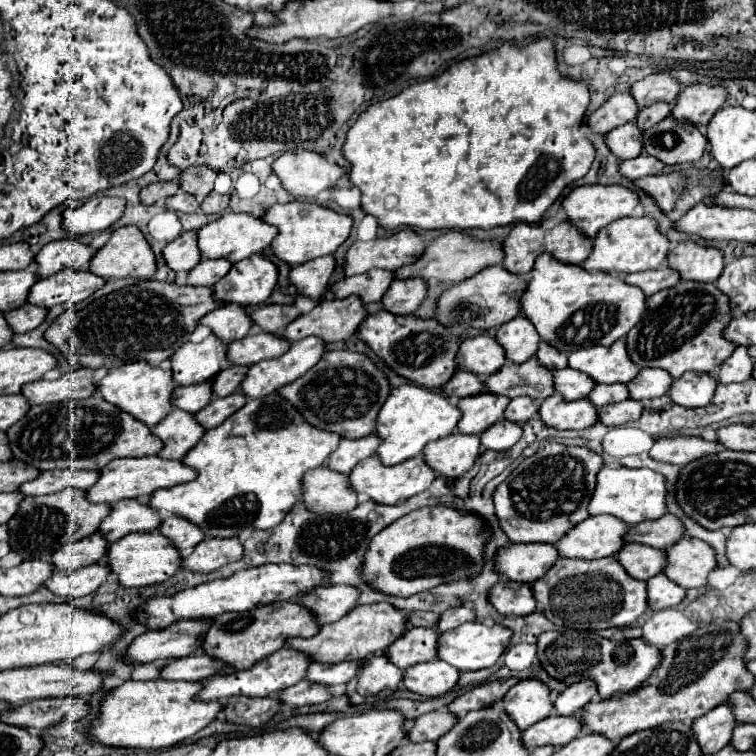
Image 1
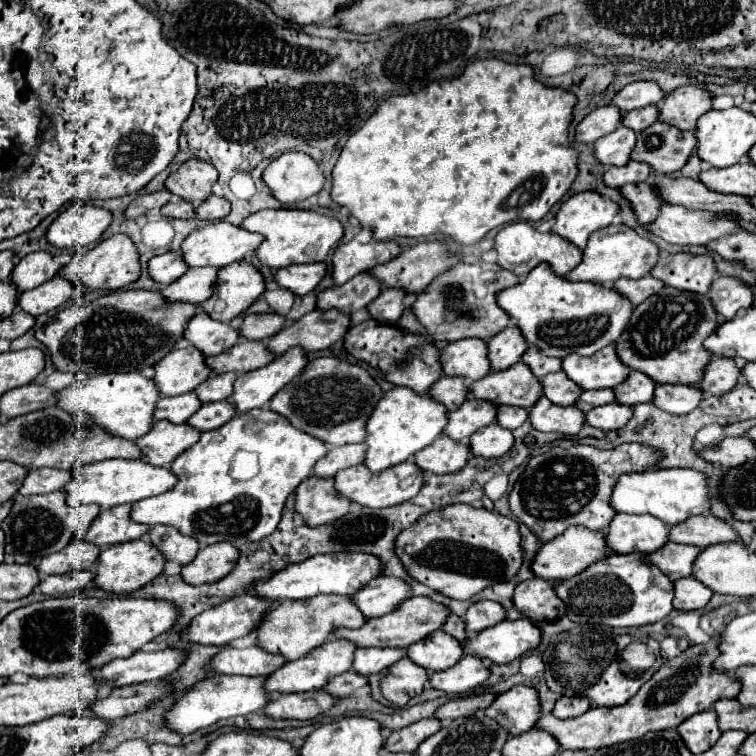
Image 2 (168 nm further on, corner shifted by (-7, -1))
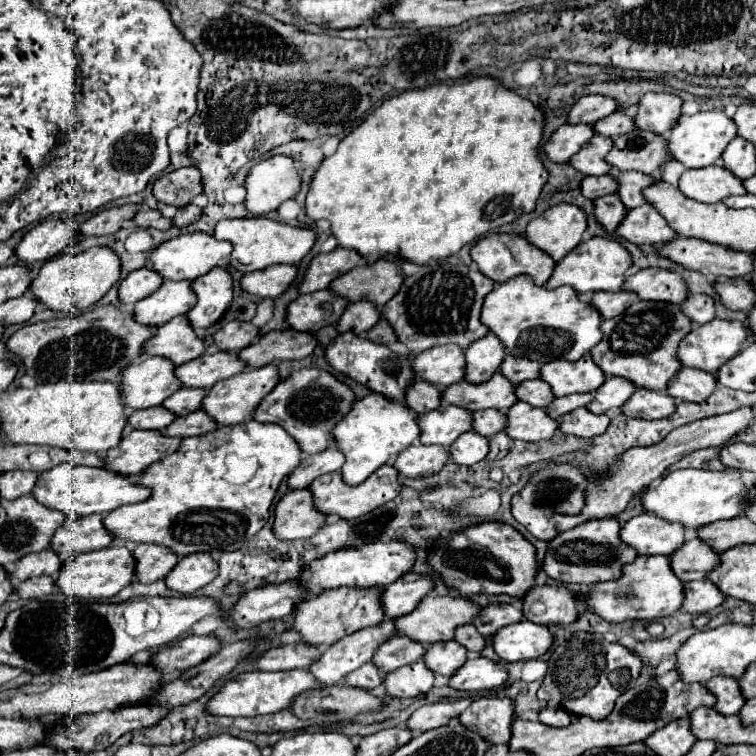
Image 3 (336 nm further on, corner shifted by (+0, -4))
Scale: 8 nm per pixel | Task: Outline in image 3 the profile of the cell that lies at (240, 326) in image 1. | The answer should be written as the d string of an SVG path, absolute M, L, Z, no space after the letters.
M176 316L170 322L154 330L154 334L142 344L146 356L164 356L180 366L204 354L204 342L194 334L184 316Z

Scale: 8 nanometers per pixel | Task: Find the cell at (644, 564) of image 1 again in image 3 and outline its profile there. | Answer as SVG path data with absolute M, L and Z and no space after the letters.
M700 538L688 540L680 550L670 556L672 570L682 582L702 580L710 570L720 564L720 554L710 548L710 544L702 542Z

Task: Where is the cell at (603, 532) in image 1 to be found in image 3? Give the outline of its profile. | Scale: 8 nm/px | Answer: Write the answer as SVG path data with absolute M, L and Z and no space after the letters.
M640 514L626 522L620 530L620 536L626 544L634 546L638 554L674 554L684 544L684 526L680 522L666 522L664 518L658 518L654 514Z

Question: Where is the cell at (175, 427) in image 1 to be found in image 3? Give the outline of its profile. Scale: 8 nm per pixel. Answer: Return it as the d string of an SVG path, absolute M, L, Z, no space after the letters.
M160 430L126 432L122 442L104 454L104 468L122 476L138 476L152 462L176 452L180 442L180 438L162 436Z

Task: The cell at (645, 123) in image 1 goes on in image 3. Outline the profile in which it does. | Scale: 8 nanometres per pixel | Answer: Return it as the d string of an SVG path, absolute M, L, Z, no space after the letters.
M614 112L594 124L594 132L608 138L618 138L622 134L628 134L632 128L634 128L634 120L620 112Z

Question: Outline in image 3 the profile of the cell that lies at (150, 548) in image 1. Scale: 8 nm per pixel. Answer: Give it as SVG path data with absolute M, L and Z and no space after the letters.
M102 548L102 550L94 550L94 552L84 552L84 554L76 554L72 560L68 560L58 578L56 578L56 586L60 586L60 590L70 596L70 598L84 598L84 600L106 600L116 596L124 586L128 586L134 578L134 556L126 550L126 548Z

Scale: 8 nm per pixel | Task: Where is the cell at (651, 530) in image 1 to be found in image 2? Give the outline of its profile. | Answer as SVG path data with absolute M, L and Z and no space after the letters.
M693 515L691 519L685 519L685 523L679 523L677 527L669 529L669 541L689 543L689 545L705 549L715 543L737 541L737 535L725 521L717 517Z

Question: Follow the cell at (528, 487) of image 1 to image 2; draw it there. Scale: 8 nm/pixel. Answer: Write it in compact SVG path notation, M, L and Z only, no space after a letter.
M563 441L563 445L553 445L549 451L529 459L525 471L519 475L519 479L513 485L513 491L509 493L509 509L519 519L519 523L527 525L531 533L543 543L551 541L553 537L561 535L565 529L573 525L583 525L589 531L605 531L609 521L615 515L615 511L609 505L609 497L611 497L613 485L617 483L617 477L621 473L643 471L645 467L653 467L659 457L661 455L657 455L657 451L653 451L651 447L637 445L637 443L625 443L615 449L603 451L593 445L579 445L579 443Z

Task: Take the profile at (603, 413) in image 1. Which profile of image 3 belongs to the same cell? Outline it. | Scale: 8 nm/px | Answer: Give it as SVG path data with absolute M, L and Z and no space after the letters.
M578 408L578 410L572 410L570 414L564 414L560 418L558 430L566 436L592 438L592 436L604 434L608 424L610 424L608 416L596 416L586 408Z

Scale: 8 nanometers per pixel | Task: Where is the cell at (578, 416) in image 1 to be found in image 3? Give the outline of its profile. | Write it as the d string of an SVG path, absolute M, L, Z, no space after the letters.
M516 402L506 412L506 434L522 442L538 442L552 438L558 430L558 422L550 420L544 408L532 408L526 402Z

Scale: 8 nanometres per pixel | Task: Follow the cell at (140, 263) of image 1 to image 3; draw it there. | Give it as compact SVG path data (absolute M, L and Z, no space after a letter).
M90 248L74 256L56 256L42 264L40 274L32 280L30 290L34 298L48 310L74 314L74 310L86 310L94 306L110 288L120 280L120 258L110 248Z

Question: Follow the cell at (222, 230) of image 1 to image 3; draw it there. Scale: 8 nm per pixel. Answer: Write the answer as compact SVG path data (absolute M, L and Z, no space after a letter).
M192 232L182 234L178 238L172 238L168 242L162 242L148 254L146 266L158 272L164 280L194 280L206 272L210 272L214 266L220 264L220 260L228 258L232 252L232 244L226 240L216 240L210 234L204 232Z

